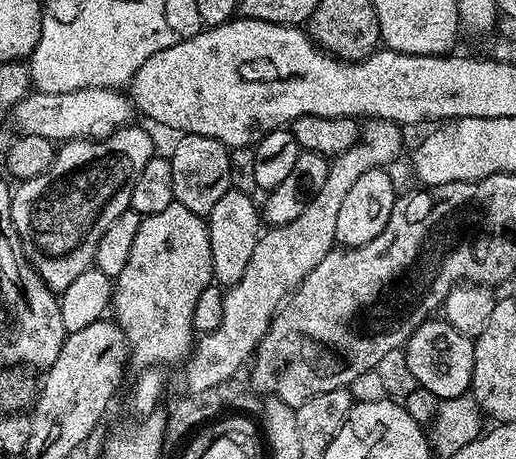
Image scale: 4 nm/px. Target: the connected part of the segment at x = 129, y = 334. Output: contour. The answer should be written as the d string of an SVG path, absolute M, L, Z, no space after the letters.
M173 202L164 208L164 212L147 214L136 231L136 240L132 240L132 253L124 272L116 280L112 299L112 314L118 326L124 332L128 347L128 358L138 368L158 368L161 362L178 362L190 354L196 341L196 331L192 324L192 312L200 292L214 282L212 272L212 248L206 227L207 219L196 212L188 212L184 204Z

